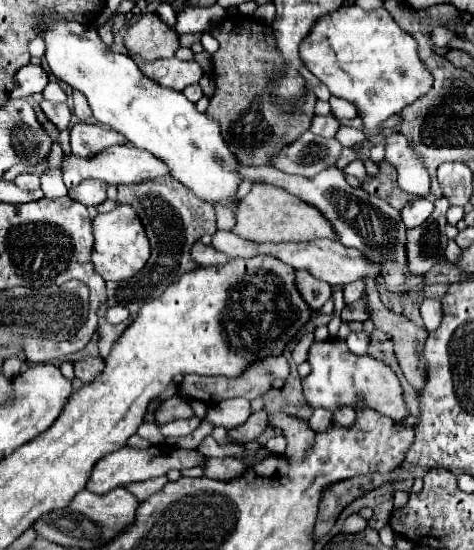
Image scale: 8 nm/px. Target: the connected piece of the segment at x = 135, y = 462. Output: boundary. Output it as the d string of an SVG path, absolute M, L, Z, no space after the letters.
M125 445L119 451L113 451L109 455L105 455L103 459L99 459L99 463L95 463L91 477L87 481L87 489L91 493L97 495L105 495L117 487L125 487L137 481L147 481L147 479L155 479L161 475L167 475L171 469L183 471L183 469L191 469L197 465L203 465L209 457L199 453L197 449L179 449L179 447L171 447L171 445L151 445L149 449L137 449L137 447L129 447Z

